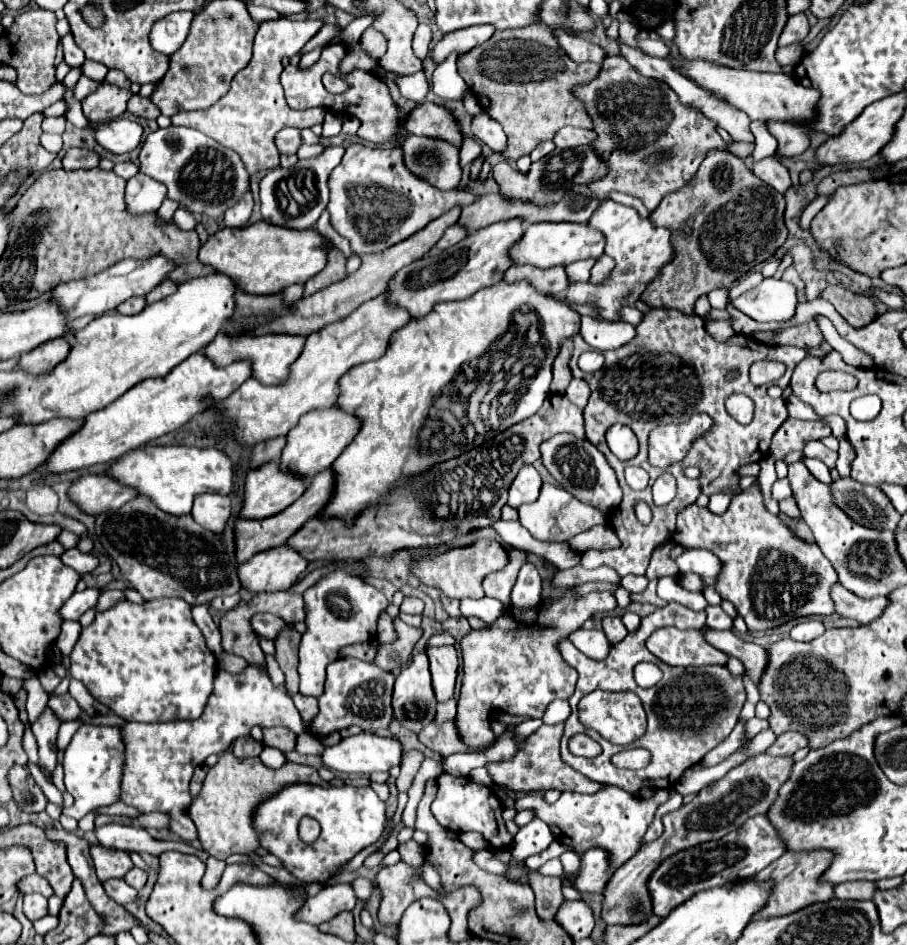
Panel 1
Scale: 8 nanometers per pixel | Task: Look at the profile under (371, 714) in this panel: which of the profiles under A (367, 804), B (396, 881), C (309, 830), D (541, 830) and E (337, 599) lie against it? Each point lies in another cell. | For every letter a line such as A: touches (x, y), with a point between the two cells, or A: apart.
A: apart
B: apart
C: apart
D: apart
E: touches (325, 676)

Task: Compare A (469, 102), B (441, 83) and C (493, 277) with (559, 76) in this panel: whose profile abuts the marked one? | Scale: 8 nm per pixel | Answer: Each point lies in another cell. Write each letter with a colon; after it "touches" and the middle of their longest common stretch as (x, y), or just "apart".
A: touches (477, 98)
B: touches (458, 73)
C: apart

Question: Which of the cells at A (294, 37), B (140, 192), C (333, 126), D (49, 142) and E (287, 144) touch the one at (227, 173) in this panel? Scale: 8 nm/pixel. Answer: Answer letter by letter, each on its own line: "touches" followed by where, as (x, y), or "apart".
A: touches (217, 142)
B: touches (157, 180)
C: apart
D: apart
E: apart

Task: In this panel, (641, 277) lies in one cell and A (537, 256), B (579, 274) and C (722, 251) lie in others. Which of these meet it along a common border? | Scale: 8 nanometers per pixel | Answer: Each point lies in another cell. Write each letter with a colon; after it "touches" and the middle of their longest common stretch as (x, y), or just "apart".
A: touches (600, 233)
B: touches (578, 281)
C: touches (663, 263)

